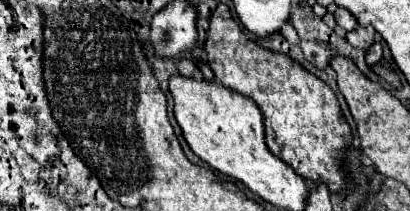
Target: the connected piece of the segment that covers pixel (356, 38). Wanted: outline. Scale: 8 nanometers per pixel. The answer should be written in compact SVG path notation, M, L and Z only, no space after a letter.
M357 26L355 30L347 32L347 40L351 46L357 46L361 50L367 50L371 44L373 44L373 36L375 36L375 30L373 26Z

